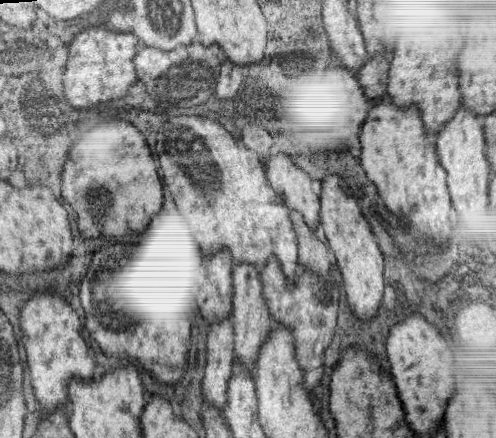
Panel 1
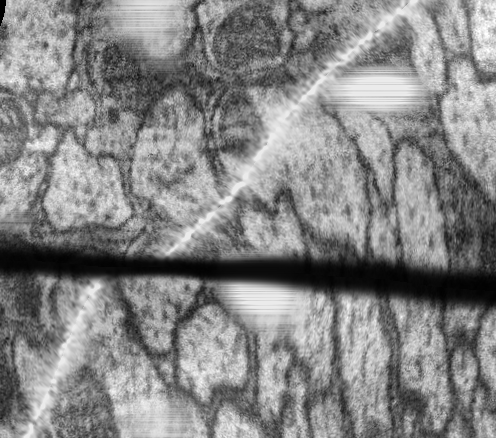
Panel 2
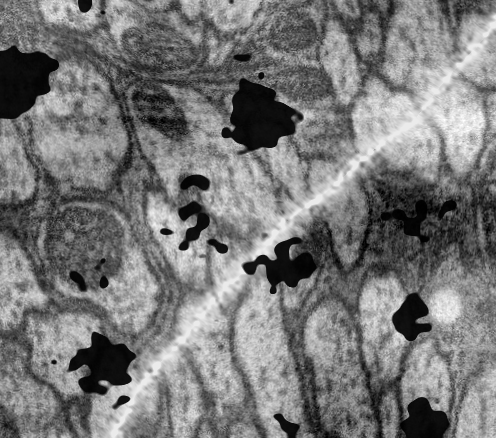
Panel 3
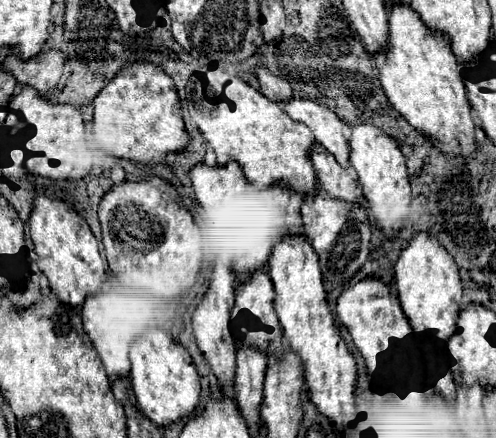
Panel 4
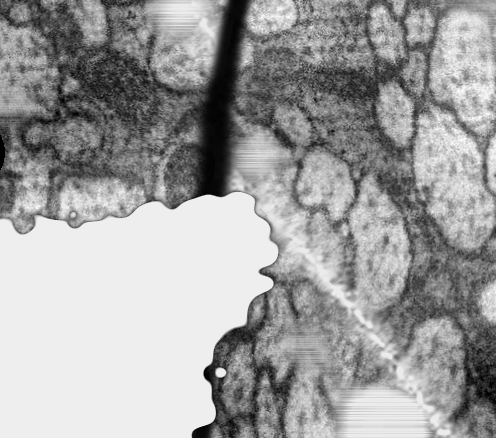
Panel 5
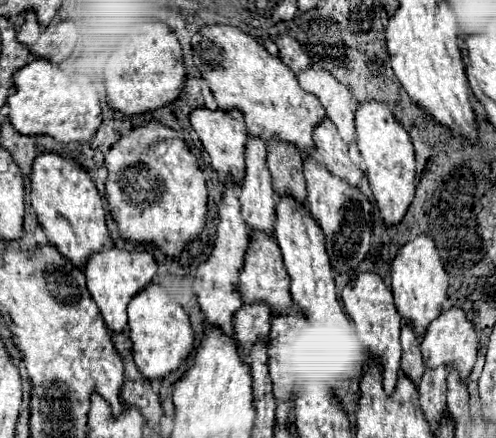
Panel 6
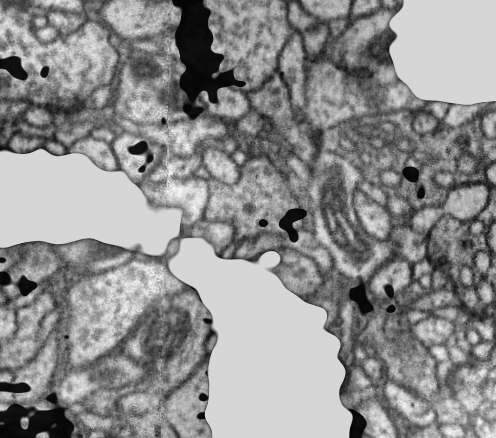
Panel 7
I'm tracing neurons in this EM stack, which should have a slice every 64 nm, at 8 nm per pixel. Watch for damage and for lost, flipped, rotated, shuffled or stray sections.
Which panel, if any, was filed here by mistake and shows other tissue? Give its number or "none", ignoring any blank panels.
7

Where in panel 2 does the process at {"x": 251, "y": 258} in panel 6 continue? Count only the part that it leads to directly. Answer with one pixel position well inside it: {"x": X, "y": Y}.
{"x": 310, "y": 318}

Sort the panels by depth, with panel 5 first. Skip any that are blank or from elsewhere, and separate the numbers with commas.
5, 1, 3, 2, 4, 6

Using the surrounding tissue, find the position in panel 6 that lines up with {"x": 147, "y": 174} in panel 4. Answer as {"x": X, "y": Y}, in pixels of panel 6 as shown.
{"x": 152, "y": 131}

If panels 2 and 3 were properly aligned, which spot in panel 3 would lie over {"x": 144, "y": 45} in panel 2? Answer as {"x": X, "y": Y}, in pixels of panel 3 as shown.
{"x": 42, "y": 2}

